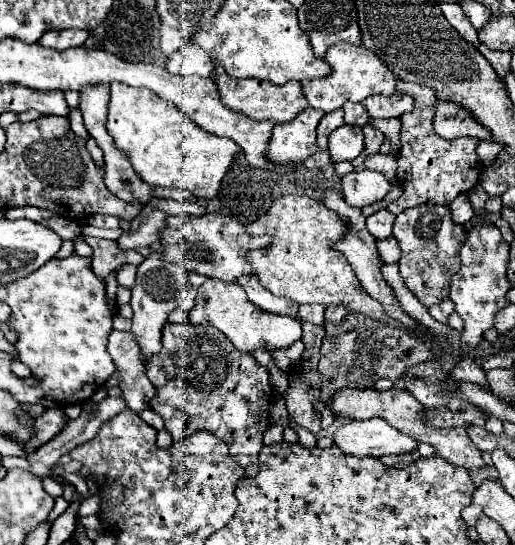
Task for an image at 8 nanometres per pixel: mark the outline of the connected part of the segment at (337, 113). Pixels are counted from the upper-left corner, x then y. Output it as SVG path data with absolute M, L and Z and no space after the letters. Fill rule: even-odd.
M334 110L332 114L324 114L324 118L318 124L318 148L320 150L328 150L328 136L332 130L336 130L338 126L342 126L342 110Z

